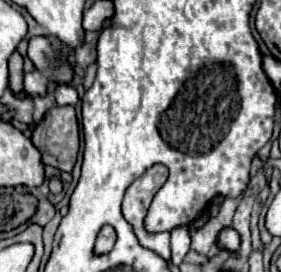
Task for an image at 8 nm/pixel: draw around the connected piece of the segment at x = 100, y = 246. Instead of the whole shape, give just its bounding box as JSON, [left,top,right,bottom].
[93,225,114,255]

